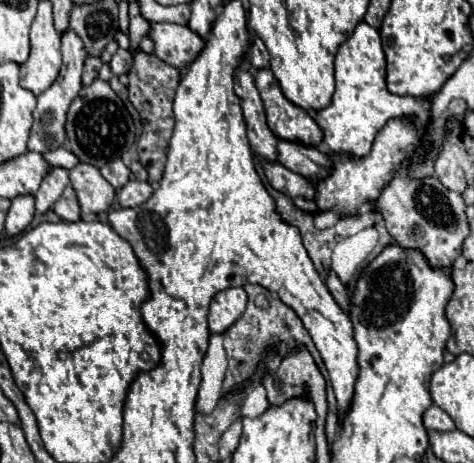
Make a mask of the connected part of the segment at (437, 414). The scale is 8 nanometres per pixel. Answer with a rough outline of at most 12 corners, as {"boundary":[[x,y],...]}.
{"boundary":[[435,404],[425,410],[427,430],[451,432],[457,426],[445,410]]}

